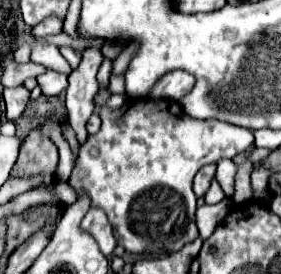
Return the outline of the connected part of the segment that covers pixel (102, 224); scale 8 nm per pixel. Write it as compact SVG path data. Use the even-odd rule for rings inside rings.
M89 209L87 215L81 221L81 231L89 233L97 241L97 245L99 245L99 249L101 249L101 253L105 257L111 257L111 253L113 253L113 249L115 249L117 243L115 243L111 225L109 225L109 221L107 221L107 217L105 217L103 211Z

